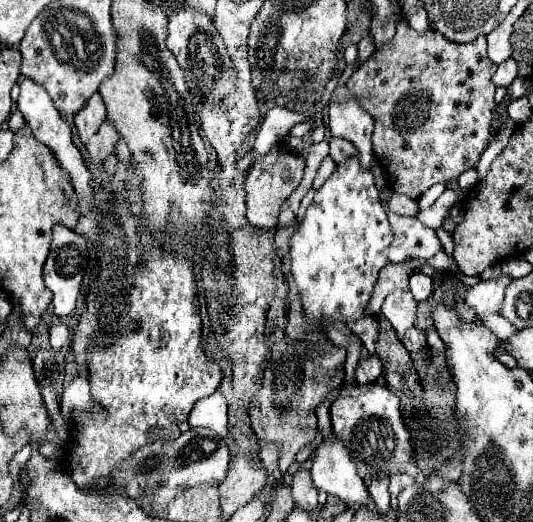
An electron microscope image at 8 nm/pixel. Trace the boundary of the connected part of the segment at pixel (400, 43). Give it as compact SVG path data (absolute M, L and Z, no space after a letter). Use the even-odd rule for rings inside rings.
M405 19L397 23L395 37L383 47L379 47L365 63L359 65L359 69L351 75L347 85L357 95L363 109L375 119L373 151L377 159L387 167L391 187L395 191L411 199L417 199L431 185L457 179L463 171L473 169L479 163L479 157L493 135L493 73L495 63L487 57L485 37L477 37L471 43L449 43L441 33L433 29L417 33ZM407 111L419 111L421 115L413 123L407 123L409 119L417 117L415 113Z

